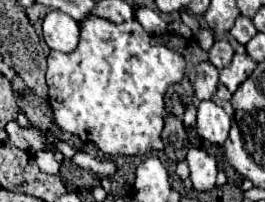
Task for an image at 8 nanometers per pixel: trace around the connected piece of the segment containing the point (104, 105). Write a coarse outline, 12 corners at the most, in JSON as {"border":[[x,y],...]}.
{"border":[[140,22],[48,54],[56,124],[104,154],[164,150],[184,58]]}

